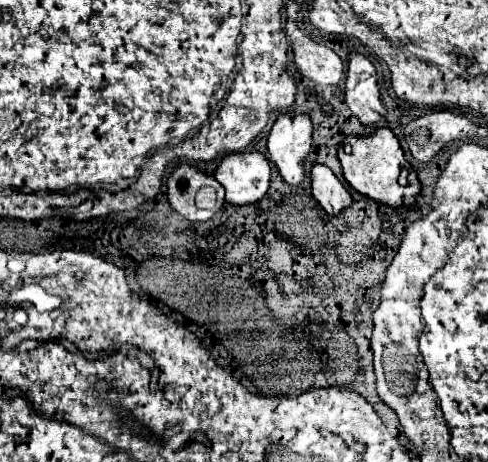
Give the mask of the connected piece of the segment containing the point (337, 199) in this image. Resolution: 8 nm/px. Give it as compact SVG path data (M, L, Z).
M326 165L312 167L312 195L328 215L338 215L352 205L352 195Z

